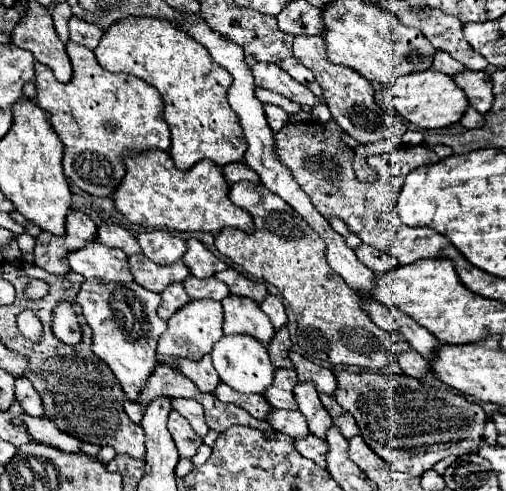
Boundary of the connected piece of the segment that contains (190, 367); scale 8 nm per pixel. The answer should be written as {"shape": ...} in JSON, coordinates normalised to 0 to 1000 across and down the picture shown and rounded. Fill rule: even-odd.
{"shape":[[[405,723],[397,735],[377,735],[377,731],[354,731],[346,739],[358,760],[366,768],[374,768],[401,800],[421,800],[425,788],[437,780],[429,756],[421,752],[421,739],[417,739],[417,723]]]}

